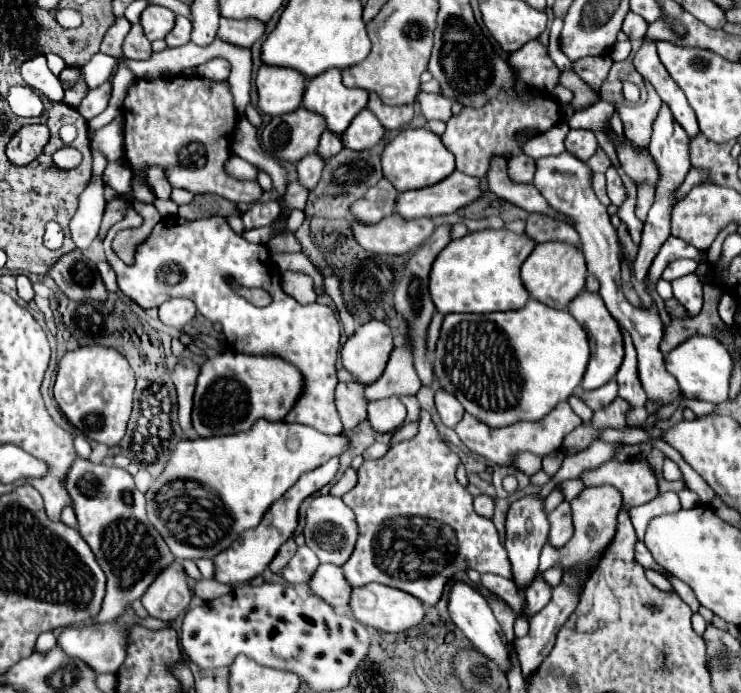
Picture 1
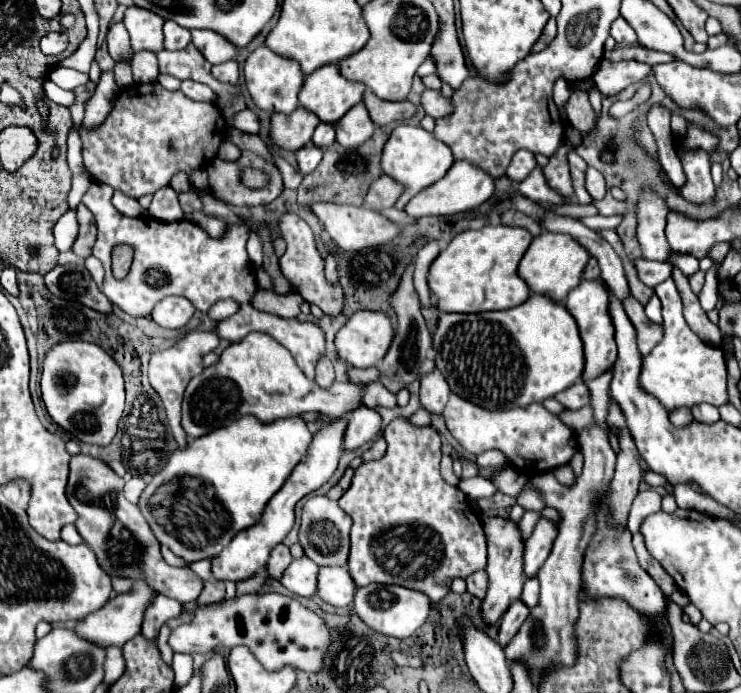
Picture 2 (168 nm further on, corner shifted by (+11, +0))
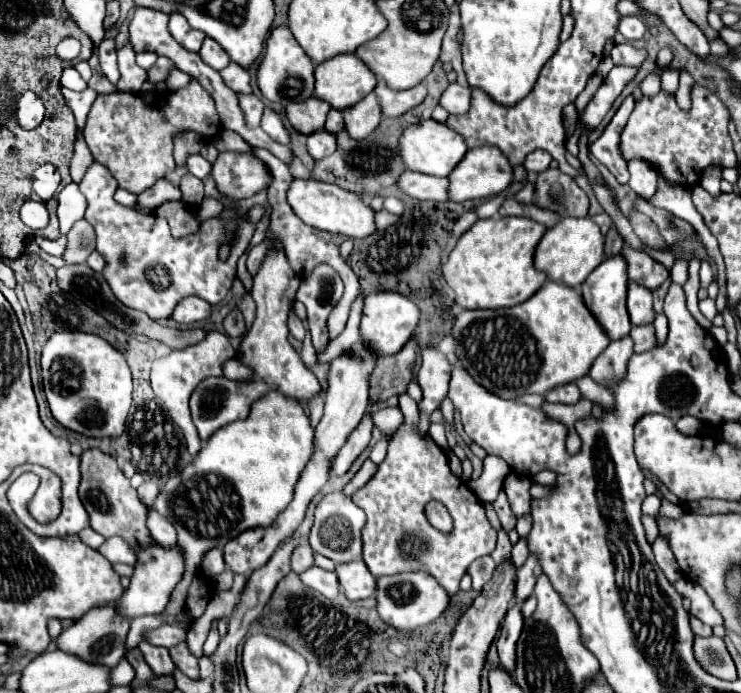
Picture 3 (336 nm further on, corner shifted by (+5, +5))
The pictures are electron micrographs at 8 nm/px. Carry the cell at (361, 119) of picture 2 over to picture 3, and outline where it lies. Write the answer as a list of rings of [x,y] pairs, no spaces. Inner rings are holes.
[[[371,92],[355,106],[343,110],[343,118],[345,130],[351,134],[351,138],[367,138],[381,122],[381,106],[375,94]]]

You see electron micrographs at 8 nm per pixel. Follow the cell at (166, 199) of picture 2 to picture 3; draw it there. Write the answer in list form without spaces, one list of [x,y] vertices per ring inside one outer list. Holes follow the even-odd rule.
[[[171,200],[171,202],[163,202],[157,208],[157,216],[165,218],[171,226],[171,234],[175,238],[197,232],[199,230],[199,222],[193,218],[191,208],[183,202],[183,200]]]

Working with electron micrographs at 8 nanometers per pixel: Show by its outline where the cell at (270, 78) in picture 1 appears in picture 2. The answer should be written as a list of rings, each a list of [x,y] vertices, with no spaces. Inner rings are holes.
[[[261,45],[247,57],[243,73],[245,73],[245,81],[247,81],[247,89],[251,93],[251,99],[263,111],[291,113],[291,111],[295,111],[299,107],[297,95],[299,95],[299,89],[301,89],[305,77],[303,77],[301,67],[299,67],[299,63],[295,59],[281,57],[281,55],[273,53],[273,51],[269,51],[269,47]]]

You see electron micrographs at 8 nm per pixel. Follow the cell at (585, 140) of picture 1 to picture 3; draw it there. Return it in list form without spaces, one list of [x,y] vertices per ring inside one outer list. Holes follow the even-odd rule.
[[[545,170],[535,180],[537,190],[537,204],[549,210],[559,212],[561,216],[587,216],[589,198],[587,194],[575,184],[575,180],[563,172]]]

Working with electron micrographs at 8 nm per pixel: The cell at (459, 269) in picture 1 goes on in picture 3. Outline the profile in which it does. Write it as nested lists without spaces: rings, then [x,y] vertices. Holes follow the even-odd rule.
[[[527,218],[477,220],[455,244],[449,260],[441,266],[443,278],[461,308],[509,308],[529,300],[547,280],[533,268],[533,252],[545,234],[545,226]]]

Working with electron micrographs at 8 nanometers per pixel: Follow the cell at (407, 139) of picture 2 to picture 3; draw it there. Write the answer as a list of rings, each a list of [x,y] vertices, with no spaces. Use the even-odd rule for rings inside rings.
[[[429,118],[423,122],[411,124],[403,130],[403,134],[399,138],[399,150],[401,150],[401,158],[403,158],[403,164],[407,166],[407,170],[431,174],[431,176],[449,176],[451,170],[465,156],[467,146],[465,146],[463,136],[459,136],[455,130]]]

